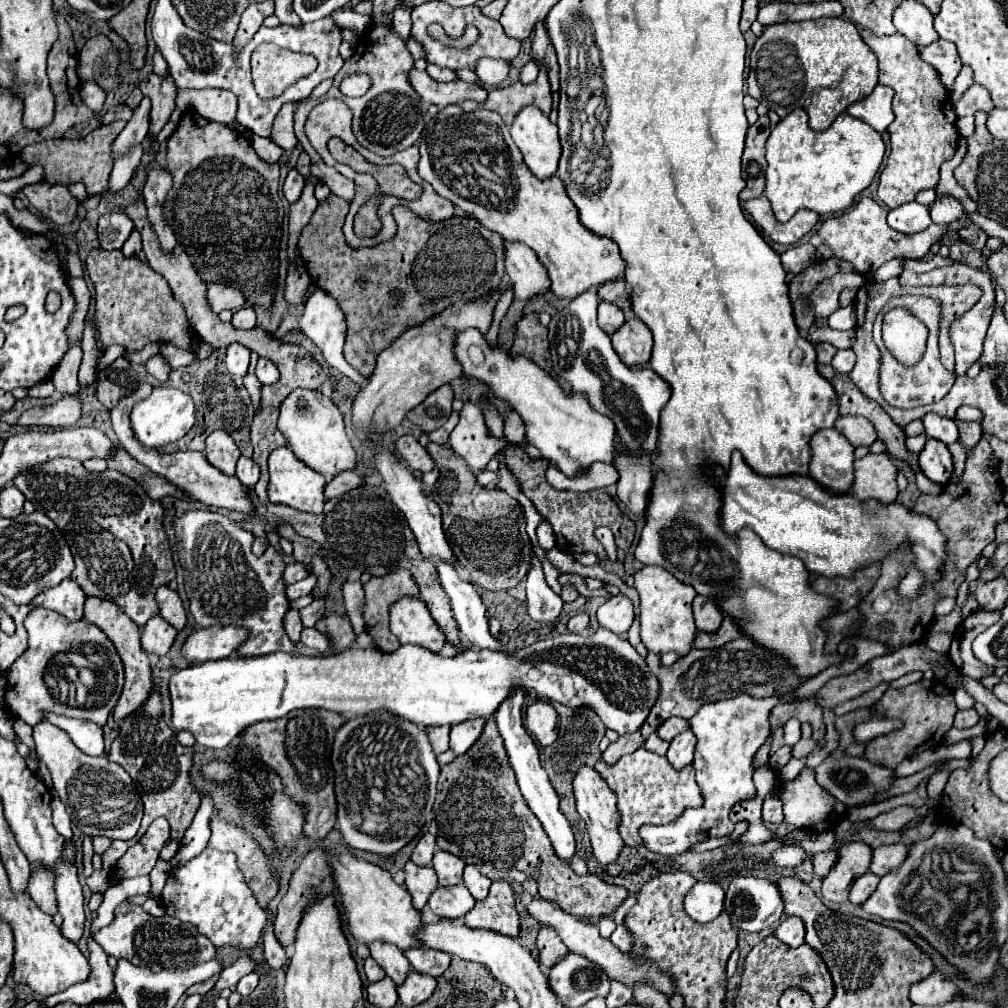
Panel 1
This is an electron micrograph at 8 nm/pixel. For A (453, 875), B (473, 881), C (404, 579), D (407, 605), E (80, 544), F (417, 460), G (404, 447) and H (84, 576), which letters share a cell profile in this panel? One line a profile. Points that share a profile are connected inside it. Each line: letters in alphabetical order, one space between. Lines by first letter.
A
B
C
D
E H
F G

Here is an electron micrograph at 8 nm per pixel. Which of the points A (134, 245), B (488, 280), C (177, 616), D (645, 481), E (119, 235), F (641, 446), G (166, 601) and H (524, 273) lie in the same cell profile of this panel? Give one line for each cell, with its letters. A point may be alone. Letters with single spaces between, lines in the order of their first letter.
A
B
C G
D F
E
H

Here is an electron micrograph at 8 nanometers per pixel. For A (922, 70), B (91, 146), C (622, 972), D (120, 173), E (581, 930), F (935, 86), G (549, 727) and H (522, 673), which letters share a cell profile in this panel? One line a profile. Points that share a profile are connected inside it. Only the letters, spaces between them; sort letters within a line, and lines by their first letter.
A F
B
C E
D
G
H

